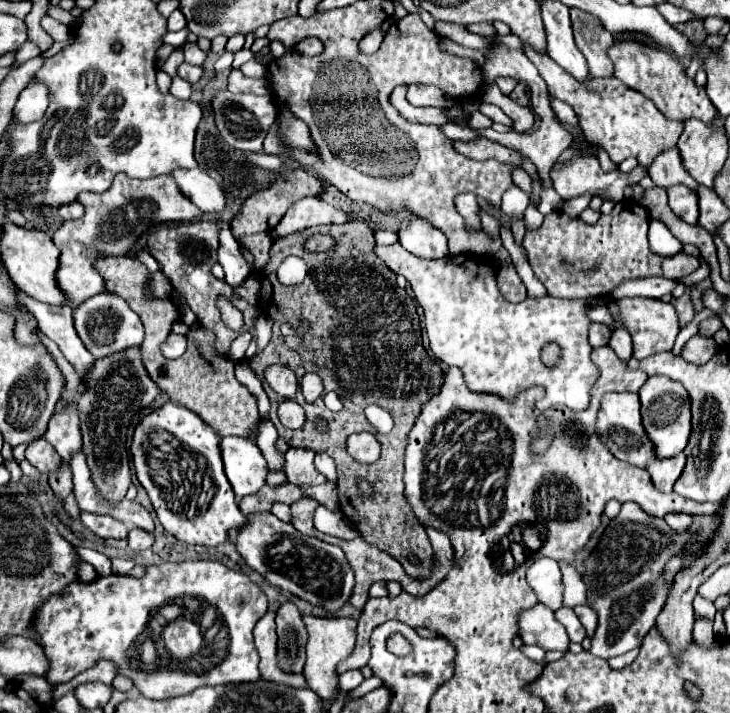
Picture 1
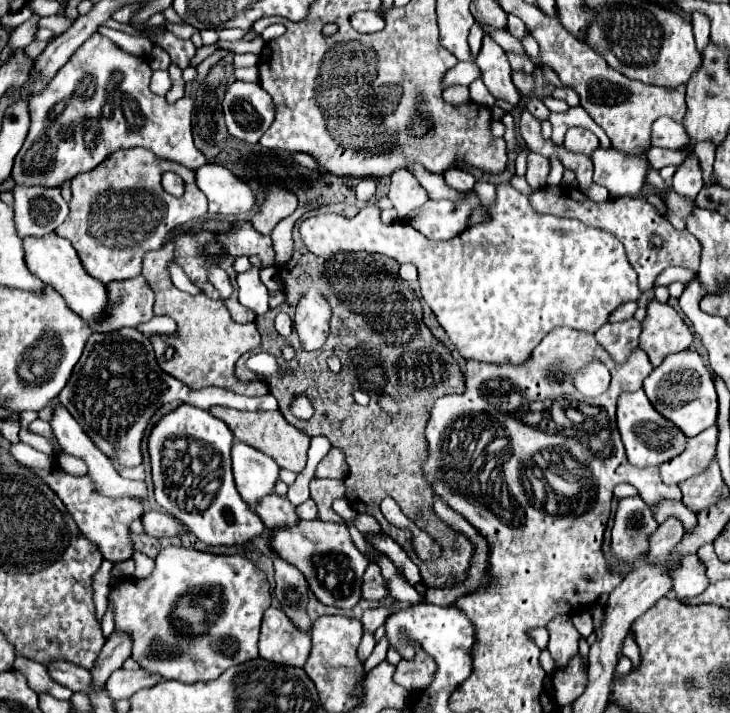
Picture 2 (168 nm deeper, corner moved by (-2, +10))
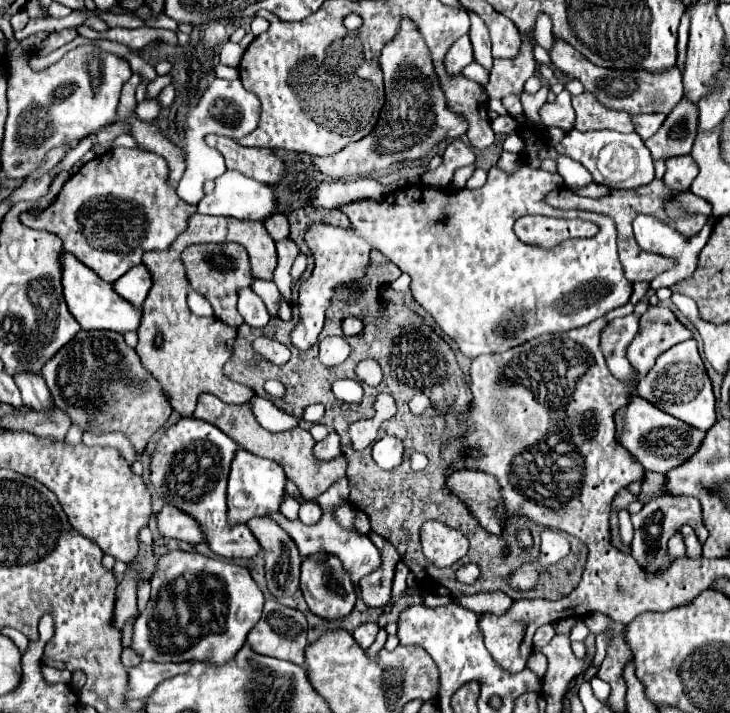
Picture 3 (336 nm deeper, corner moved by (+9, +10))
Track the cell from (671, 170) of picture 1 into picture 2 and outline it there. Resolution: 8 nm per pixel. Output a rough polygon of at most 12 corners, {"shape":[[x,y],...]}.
{"shape":[[659,117],[653,145],[681,151],[691,147],[681,123]]}

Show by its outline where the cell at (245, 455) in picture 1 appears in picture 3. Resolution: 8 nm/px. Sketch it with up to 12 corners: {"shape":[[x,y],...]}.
{"shape":[[238,449],[228,525],[278,511],[284,469]]}

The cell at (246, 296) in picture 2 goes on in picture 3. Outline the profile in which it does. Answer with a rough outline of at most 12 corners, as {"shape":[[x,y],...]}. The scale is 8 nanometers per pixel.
{"shape":[[252,289],[238,293],[238,311],[256,329],[270,321],[264,303]]}

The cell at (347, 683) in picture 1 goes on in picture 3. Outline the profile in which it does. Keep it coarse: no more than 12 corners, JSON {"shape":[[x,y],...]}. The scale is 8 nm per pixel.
{"shape":[[362,623],[354,629],[354,639],[366,649],[378,635],[376,623]]}

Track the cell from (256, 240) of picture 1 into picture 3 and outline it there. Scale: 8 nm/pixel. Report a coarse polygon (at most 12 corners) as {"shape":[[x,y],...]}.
{"shape":[[238,243],[182,253],[194,291],[232,327],[244,319],[238,291],[254,283]]}

